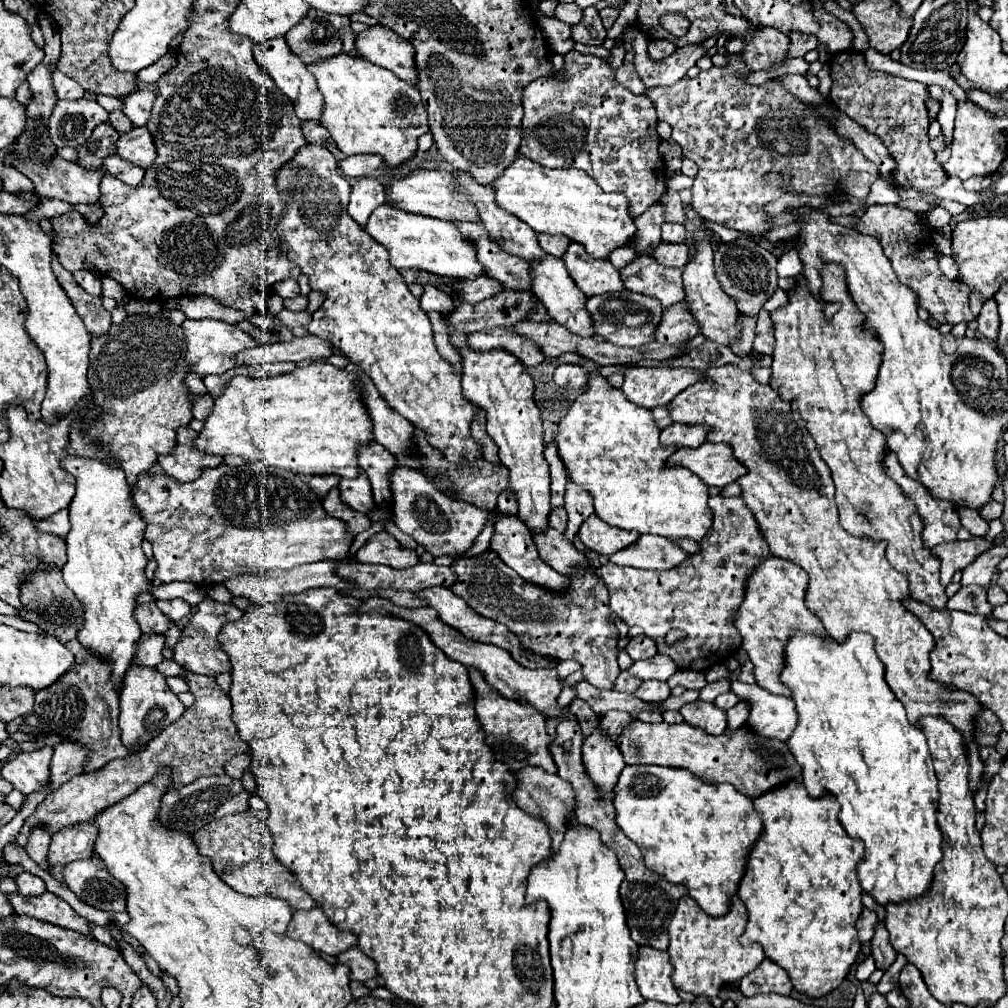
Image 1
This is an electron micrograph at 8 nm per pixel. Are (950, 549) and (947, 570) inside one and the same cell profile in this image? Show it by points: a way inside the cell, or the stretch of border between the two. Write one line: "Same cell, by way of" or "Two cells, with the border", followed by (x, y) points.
Same cell, by way of (947, 560)

